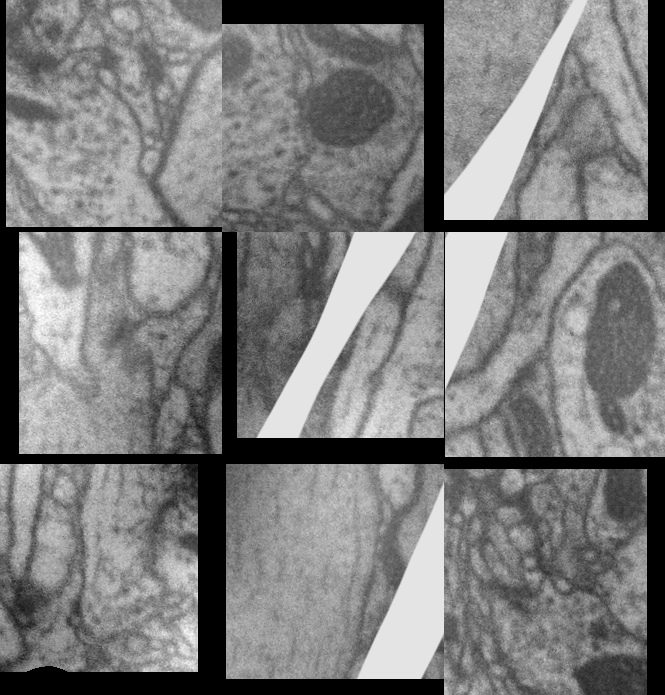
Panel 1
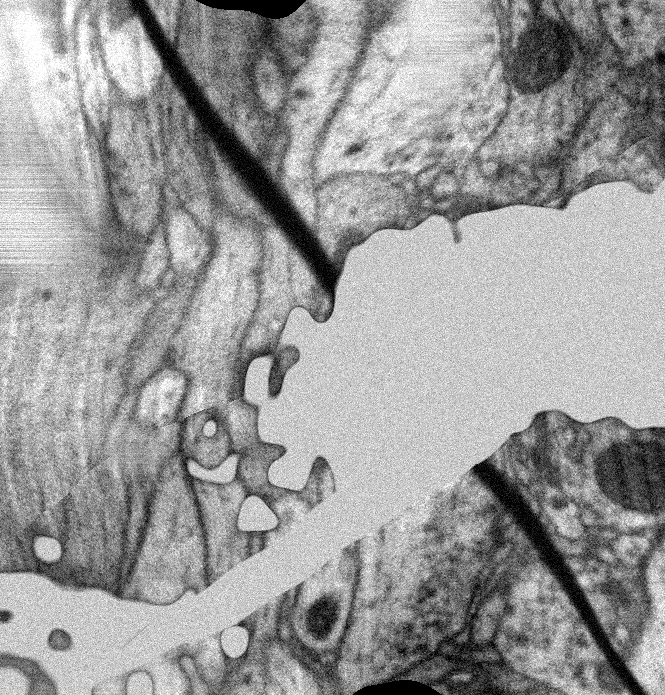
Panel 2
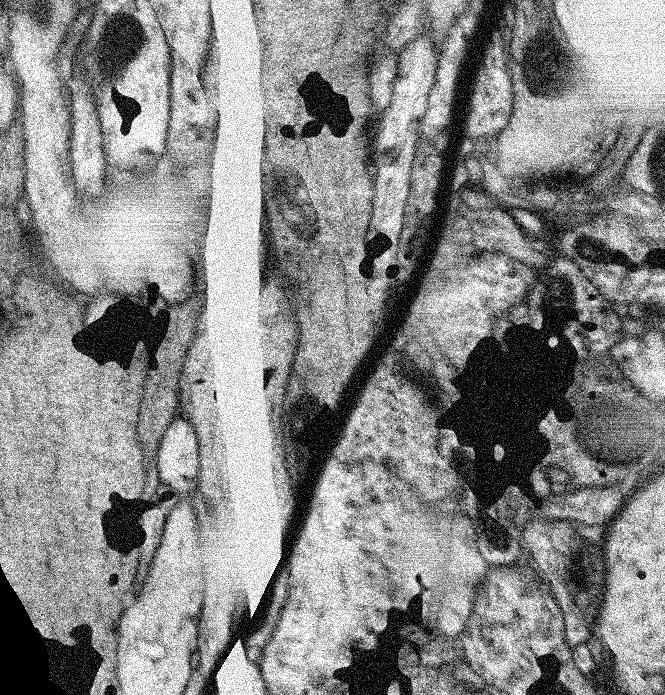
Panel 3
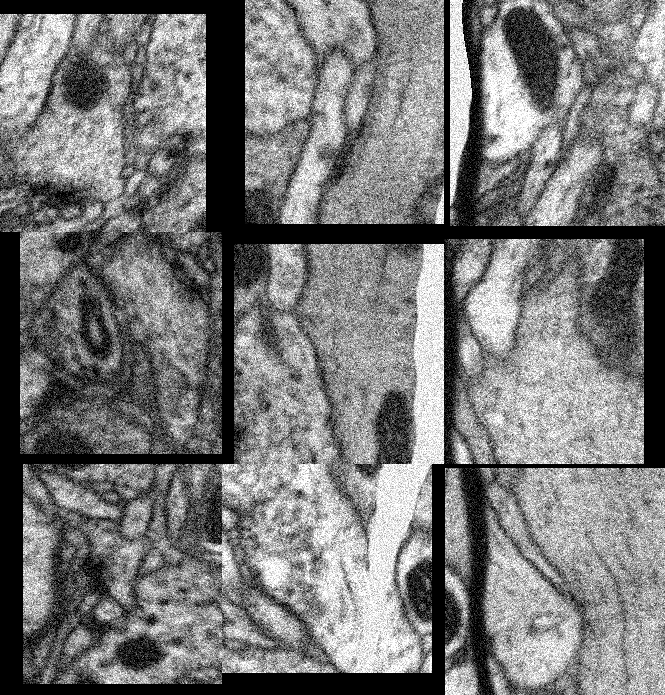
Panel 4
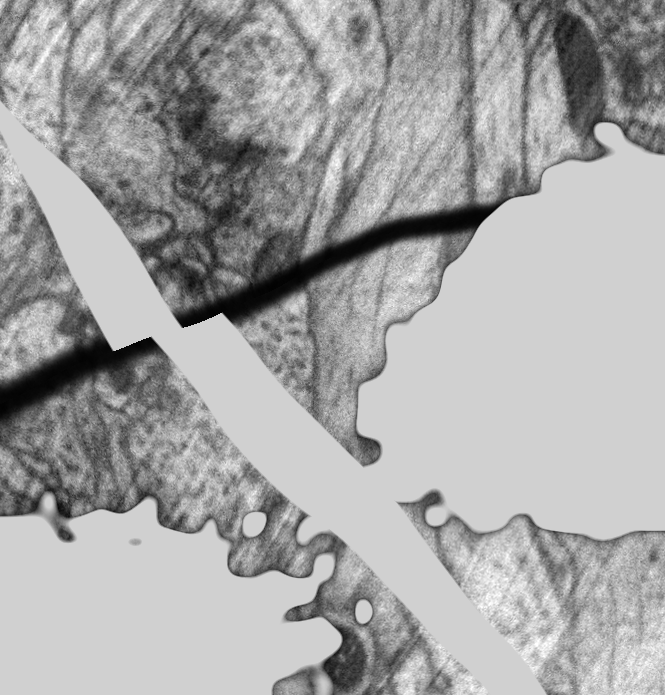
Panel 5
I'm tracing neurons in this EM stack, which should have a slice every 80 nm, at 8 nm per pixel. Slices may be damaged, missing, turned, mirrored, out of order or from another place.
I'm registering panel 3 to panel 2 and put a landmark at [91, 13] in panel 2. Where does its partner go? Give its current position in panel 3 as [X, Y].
[88, 40]

